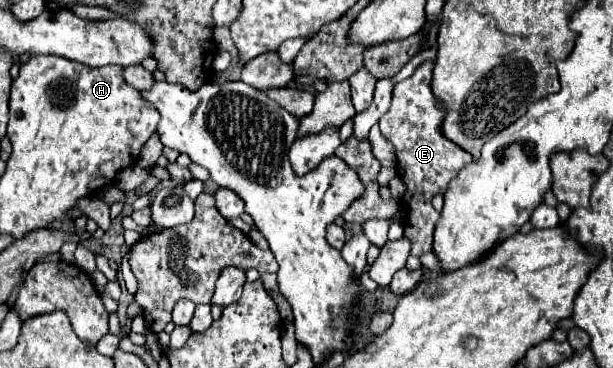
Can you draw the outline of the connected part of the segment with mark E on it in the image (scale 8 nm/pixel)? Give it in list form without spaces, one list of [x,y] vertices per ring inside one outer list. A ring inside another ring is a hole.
[[[427,60],[419,64],[407,80],[401,80],[393,90],[393,102],[389,112],[383,114],[379,120],[381,134],[397,148],[397,172],[407,186],[407,192],[403,196],[403,206],[407,206],[409,212],[405,236],[413,242],[413,256],[431,252],[431,240],[435,232],[433,228],[439,220],[439,212],[433,210],[431,198],[435,194],[443,194],[447,190],[447,184],[459,174],[459,170],[473,160],[471,154],[467,154],[455,142],[447,140],[443,134],[441,124],[445,120],[445,110],[443,104],[437,104],[437,98],[431,92],[433,68],[435,62]]]

